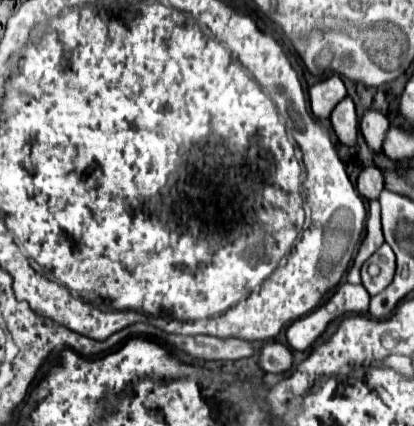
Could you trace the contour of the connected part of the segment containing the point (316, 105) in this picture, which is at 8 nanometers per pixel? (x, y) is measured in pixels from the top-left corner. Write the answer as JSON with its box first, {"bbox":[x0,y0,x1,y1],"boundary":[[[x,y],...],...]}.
{"bbox":[310,76,346,120],"boundary":[[[326,76],[310,88],[310,106],[312,114],[318,120],[328,120],[332,110],[340,100],[346,98],[346,88],[340,76]]]}

